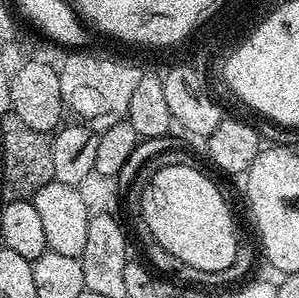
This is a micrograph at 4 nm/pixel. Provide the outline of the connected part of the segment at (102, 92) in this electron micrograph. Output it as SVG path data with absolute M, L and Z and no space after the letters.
M73 50L59 64L59 90L61 101L66 109L74 112L78 121L84 122L94 130L104 130L115 126L115 122L126 119L127 106L131 104L131 93L139 83L142 69L128 64L125 60L116 60L113 56L96 56L88 50Z

